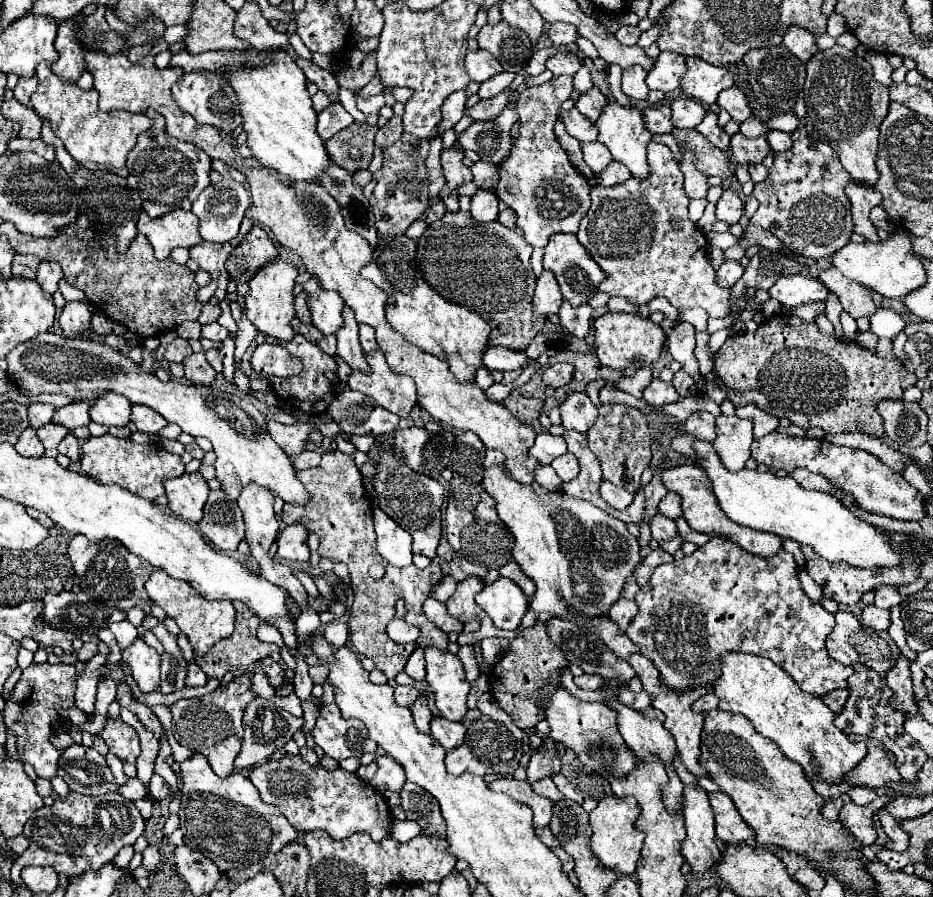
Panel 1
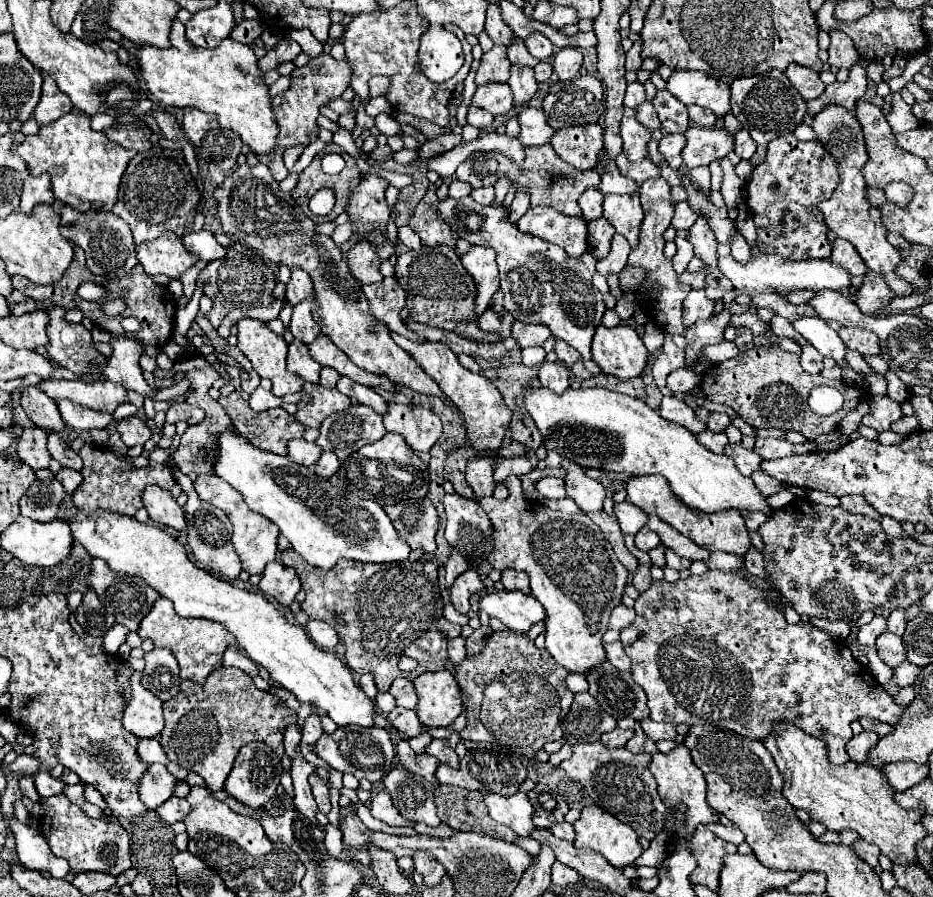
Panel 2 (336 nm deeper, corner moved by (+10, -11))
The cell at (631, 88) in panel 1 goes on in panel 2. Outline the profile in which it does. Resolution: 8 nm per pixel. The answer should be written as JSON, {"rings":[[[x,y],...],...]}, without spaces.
{"rings":[[[624,109],[620,135],[624,141],[624,153],[632,163],[644,161],[648,157],[646,147],[648,147],[648,141],[652,139],[652,133],[642,123],[638,123],[634,109]]]}

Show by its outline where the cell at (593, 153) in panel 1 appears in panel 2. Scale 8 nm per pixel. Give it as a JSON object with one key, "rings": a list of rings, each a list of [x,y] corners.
{"rings":[[[586,189],[578,199],[578,205],[582,209],[582,219],[584,221],[600,219],[602,217],[602,201],[604,201],[604,195],[598,189]]]}

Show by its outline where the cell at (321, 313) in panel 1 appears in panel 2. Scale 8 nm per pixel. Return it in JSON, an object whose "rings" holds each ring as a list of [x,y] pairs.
{"rings":[[[320,335],[312,345],[308,345],[308,349],[310,349],[312,357],[314,357],[320,365],[332,367],[332,369],[336,369],[340,375],[350,377],[350,379],[358,381],[360,385],[380,387],[380,389],[384,389],[384,391],[388,391],[388,393],[396,393],[396,391],[398,391],[396,383],[394,383],[392,379],[388,379],[386,375],[368,373],[368,371],[356,367],[356,365],[352,363],[352,359],[346,357],[346,353],[342,353],[342,351],[332,343],[332,339],[326,337],[326,335]]]}

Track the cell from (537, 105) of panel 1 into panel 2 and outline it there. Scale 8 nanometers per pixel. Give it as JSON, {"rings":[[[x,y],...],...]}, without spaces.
{"rings":[[[532,207],[518,221],[520,231],[562,247],[568,257],[580,257],[588,251],[586,221],[562,215],[552,207]]]}

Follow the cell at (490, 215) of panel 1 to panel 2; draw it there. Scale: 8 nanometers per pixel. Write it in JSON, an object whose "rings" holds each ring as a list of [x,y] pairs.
{"rings":[[[472,245],[472,249],[462,255],[462,265],[476,283],[476,315],[480,317],[488,309],[492,295],[500,289],[496,255],[490,249]]]}

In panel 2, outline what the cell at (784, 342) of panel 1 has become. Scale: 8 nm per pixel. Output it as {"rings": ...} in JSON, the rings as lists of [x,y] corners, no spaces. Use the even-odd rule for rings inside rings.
{"rings":[[[752,347],[750,351],[738,353],[734,359],[728,359],[728,361],[712,367],[710,373],[712,373],[714,381],[706,381],[706,375],[704,375],[702,383],[700,383],[704,395],[710,401],[730,405],[754,429],[768,429],[768,427],[776,427],[776,429],[784,429],[784,431],[792,429],[792,431],[802,433],[808,441],[814,441],[822,433],[834,431],[838,427],[840,419],[848,411],[852,411],[860,401],[866,401],[864,389],[848,387],[842,381],[830,381],[830,379],[824,379],[818,375],[808,375],[800,367],[800,357],[794,353],[782,351],[782,349]],[[826,383],[828,383],[828,387],[842,391],[844,407],[834,415],[822,417],[822,415],[812,413],[806,399],[816,385],[826,385]]]}

